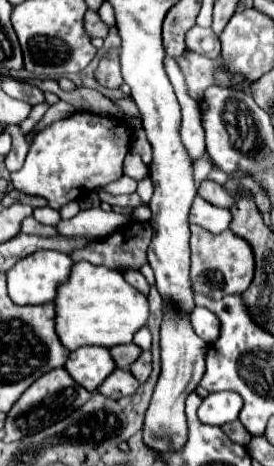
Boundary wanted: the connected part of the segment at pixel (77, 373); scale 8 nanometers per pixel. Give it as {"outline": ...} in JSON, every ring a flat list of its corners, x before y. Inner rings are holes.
{"outline":[[82,346,70,354,64,368,80,386,94,392,116,370,116,364,108,348]]}

